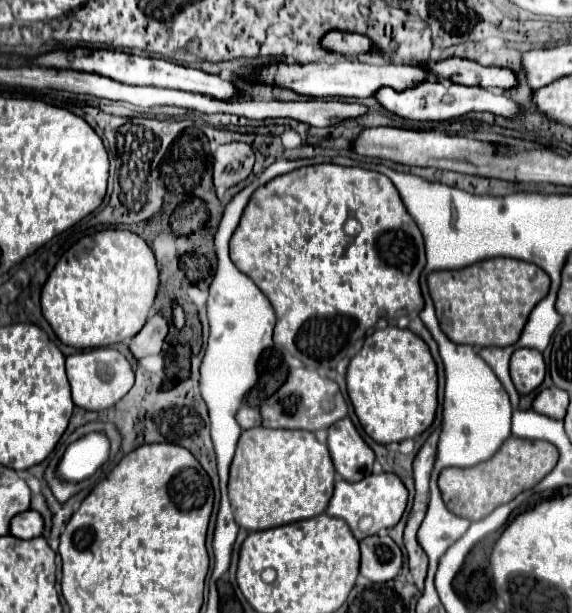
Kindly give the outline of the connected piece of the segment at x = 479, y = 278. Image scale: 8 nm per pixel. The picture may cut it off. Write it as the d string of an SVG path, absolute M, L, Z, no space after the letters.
M490 258L462 270L438 270L426 278L442 332L456 344L510 346L520 338L532 308L548 294L550 280L536 266L516 258Z

